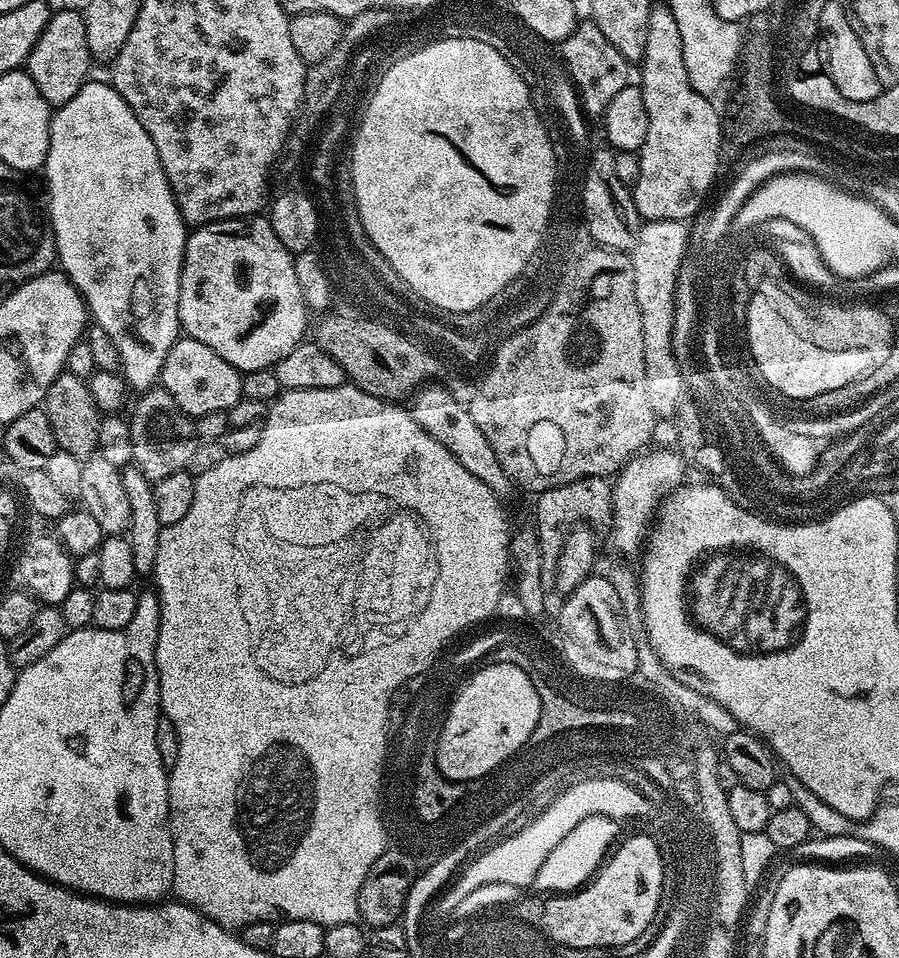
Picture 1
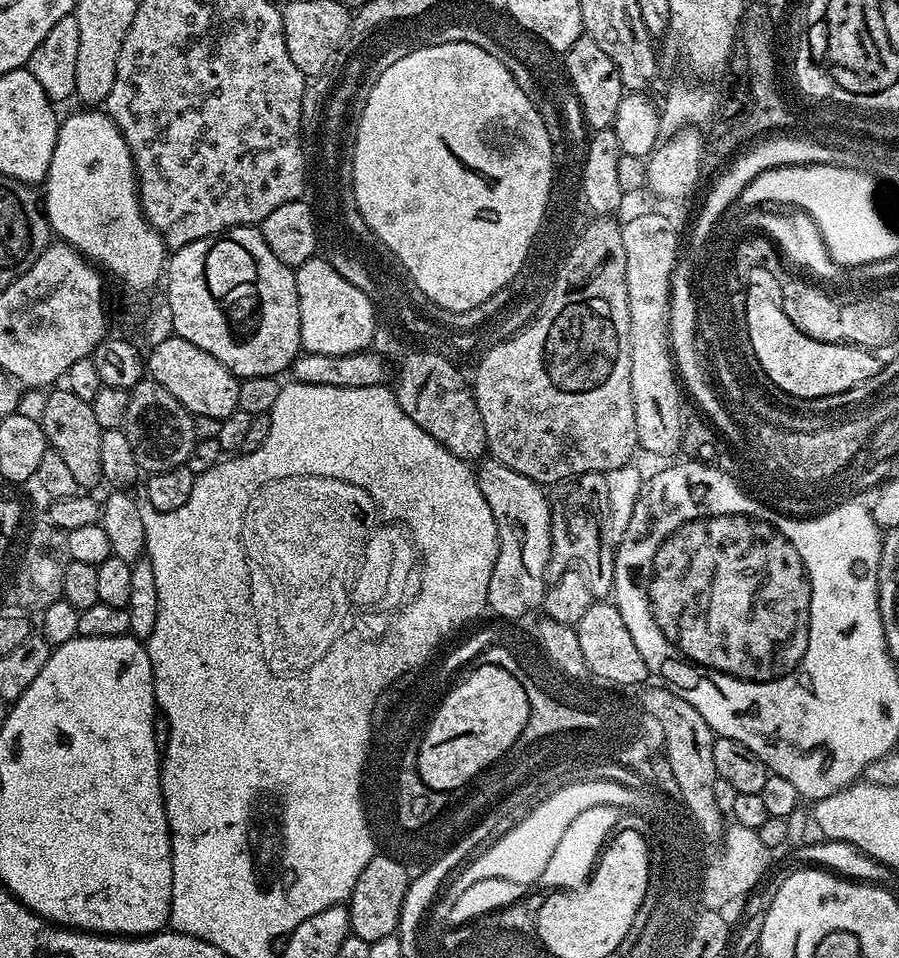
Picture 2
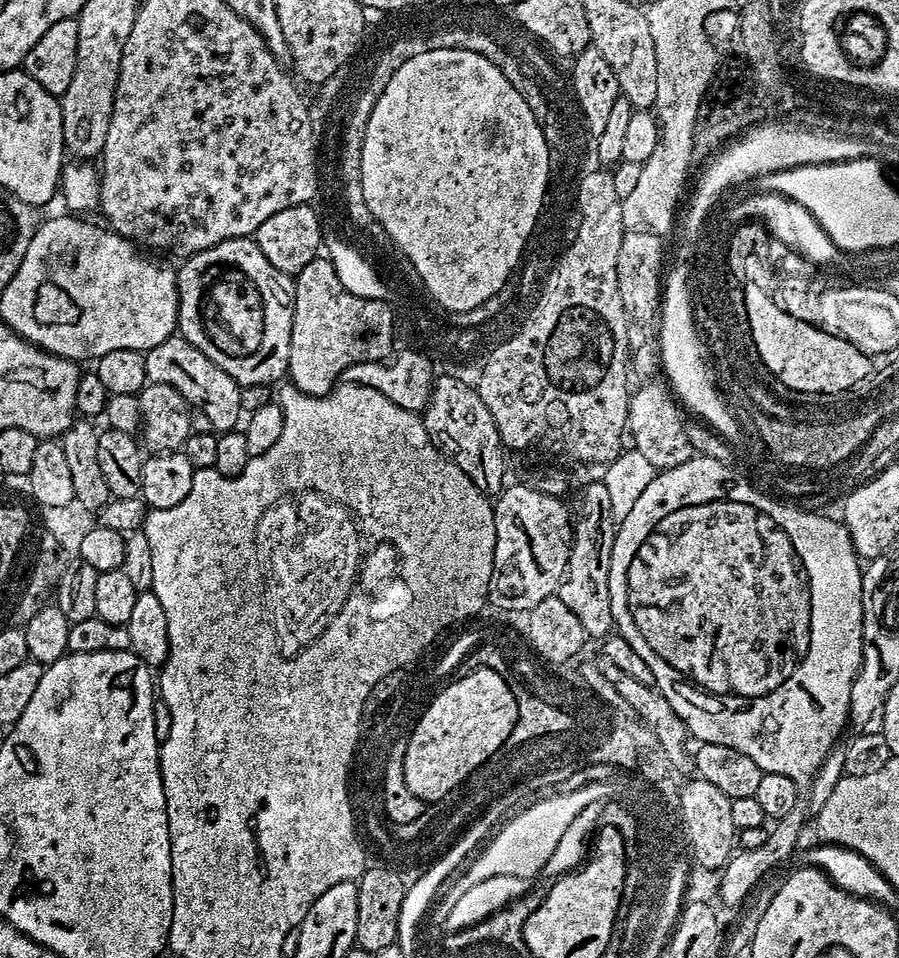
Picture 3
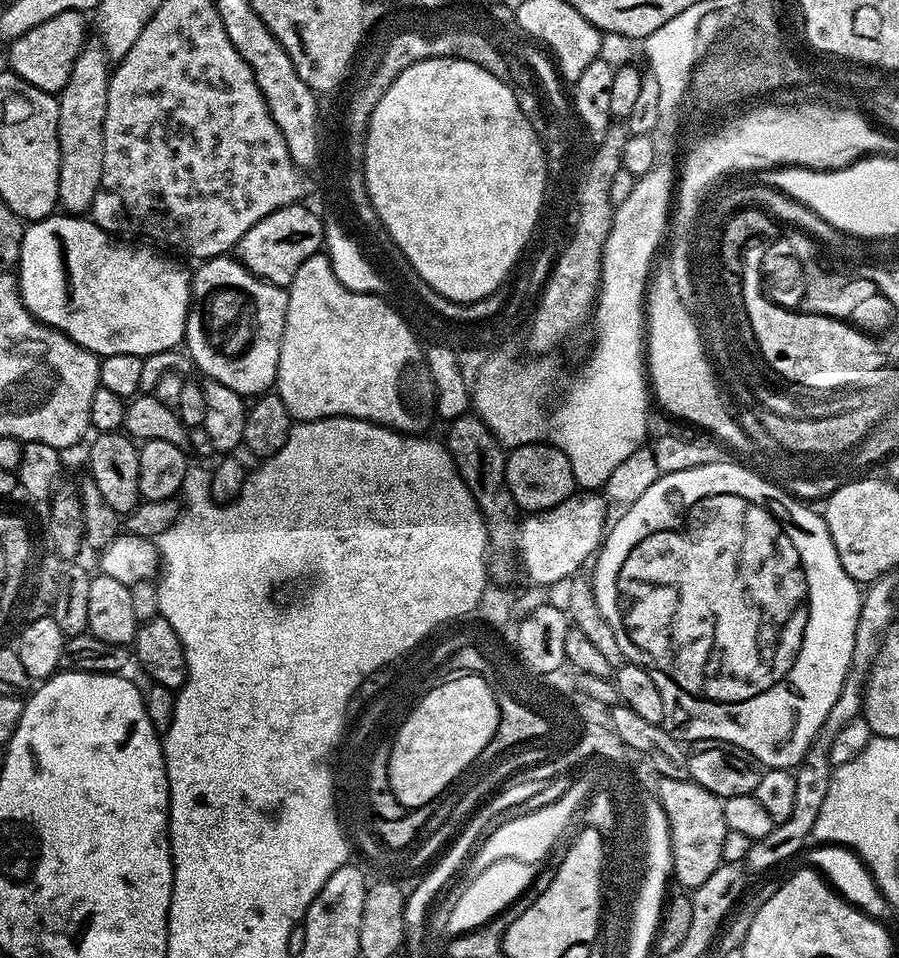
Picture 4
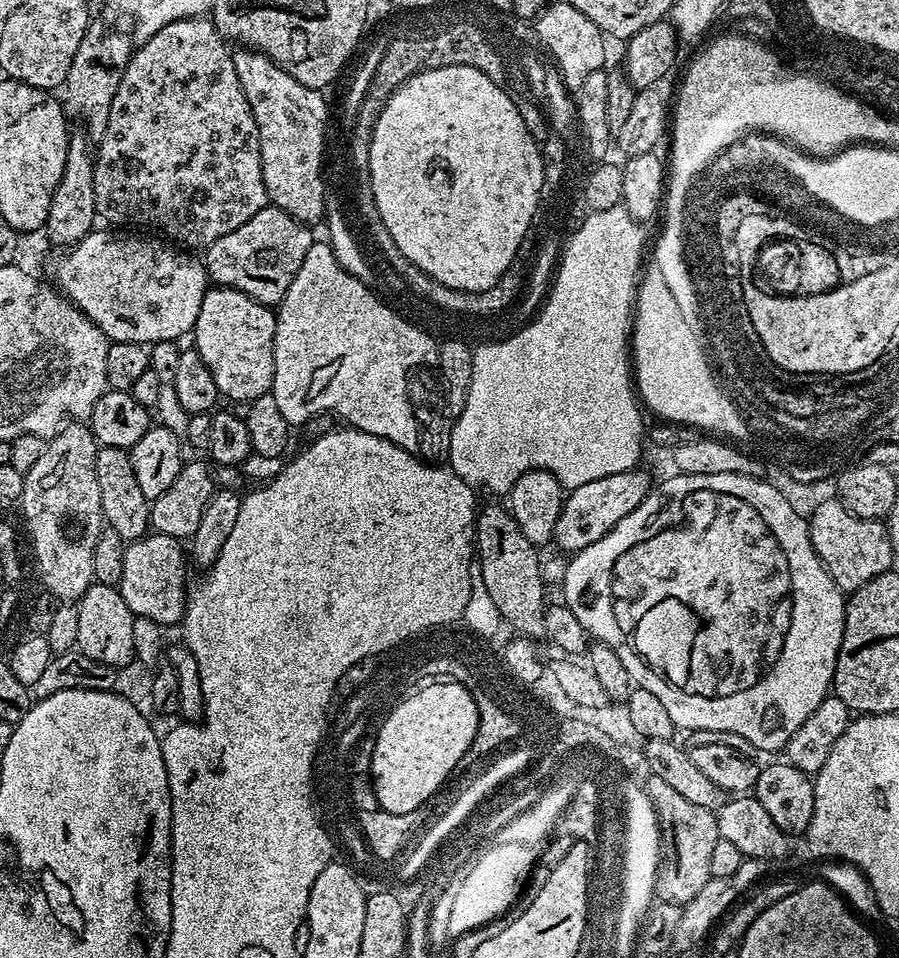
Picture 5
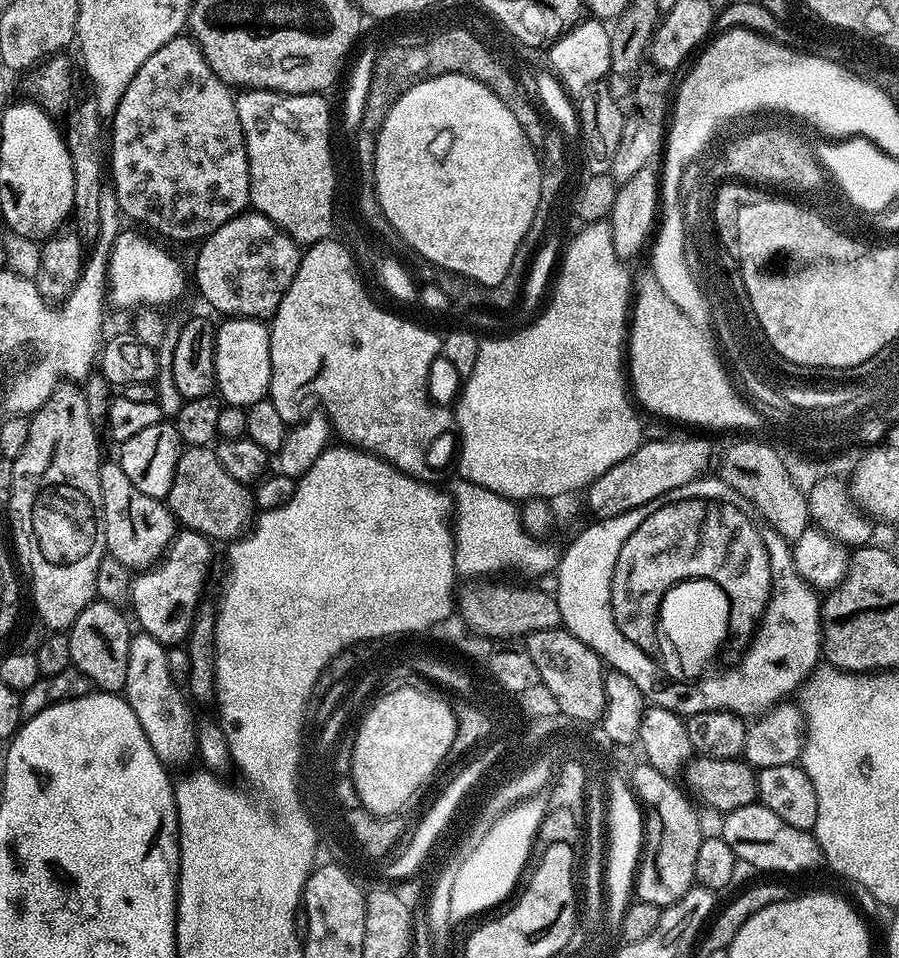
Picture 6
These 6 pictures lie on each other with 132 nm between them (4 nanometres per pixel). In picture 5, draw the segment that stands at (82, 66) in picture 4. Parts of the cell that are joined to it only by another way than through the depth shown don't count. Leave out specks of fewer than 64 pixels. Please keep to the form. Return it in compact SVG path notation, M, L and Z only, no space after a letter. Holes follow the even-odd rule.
M73 131L68 138L66 166L62 178L50 198L50 210L46 229L53 245L77 245L89 232L97 227L98 217L94 202L94 148L83 131Z

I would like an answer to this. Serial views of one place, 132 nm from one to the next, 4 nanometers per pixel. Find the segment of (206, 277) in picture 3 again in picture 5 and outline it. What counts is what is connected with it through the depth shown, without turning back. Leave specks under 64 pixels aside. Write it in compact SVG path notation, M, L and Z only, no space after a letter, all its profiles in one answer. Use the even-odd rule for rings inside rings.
M212 286L202 298L202 306L198 311L194 327L194 347L206 362L210 374L214 374L214 382L218 386L221 397L229 401L249 401L259 396L269 395L274 374L274 334L276 333L276 312L269 305L259 304L254 298L242 294L233 288Z

